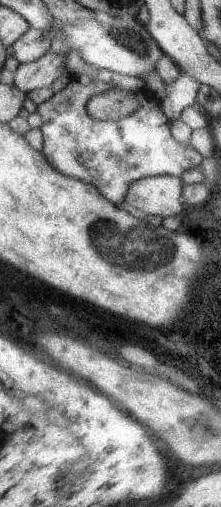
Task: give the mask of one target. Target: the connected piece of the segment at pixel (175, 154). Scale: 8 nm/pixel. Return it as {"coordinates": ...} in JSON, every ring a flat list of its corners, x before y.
{"coordinates":[[91,75,74,76,60,93,54,94,39,106,39,112,44,116,44,125,41,128,45,138,43,151,56,168,61,168,70,177,80,178,98,186,115,204,123,204,127,202,134,182,157,175,183,177,188,170,203,164,204,156,201,152,194,146,181,144,175,138,173,121,167,116,162,101,149,92,138,94,140,107,135,114,118,121,96,119,88,109,89,102,95,95,107,92,111,87,110,83]]}

